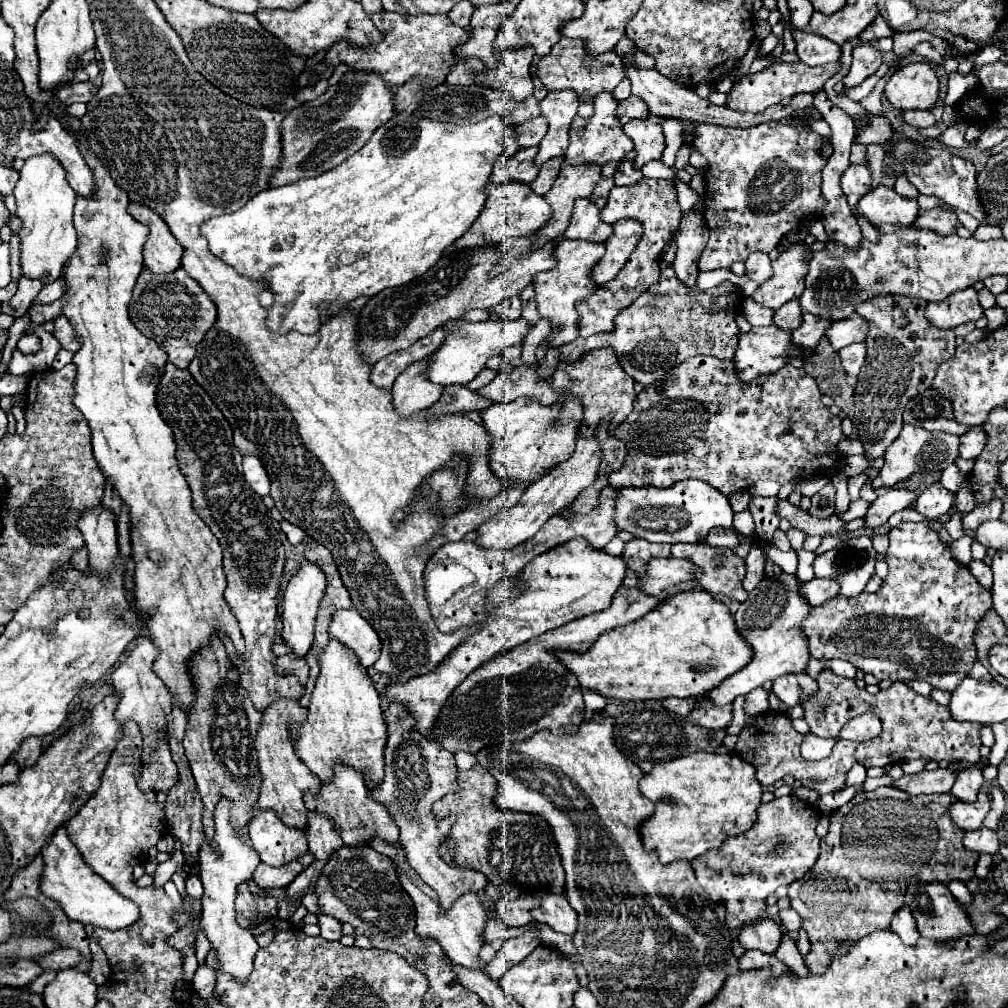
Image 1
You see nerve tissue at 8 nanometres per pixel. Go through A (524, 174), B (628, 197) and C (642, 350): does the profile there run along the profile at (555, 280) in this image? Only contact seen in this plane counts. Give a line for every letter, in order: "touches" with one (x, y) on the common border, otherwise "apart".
A: apart
B: touches (575, 311)
C: touches (564, 344)

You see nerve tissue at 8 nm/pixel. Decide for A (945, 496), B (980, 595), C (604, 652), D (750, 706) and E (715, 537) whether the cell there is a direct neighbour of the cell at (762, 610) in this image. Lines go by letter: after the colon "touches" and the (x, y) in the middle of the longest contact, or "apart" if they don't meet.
A: apart
B: touches (803, 633)
C: touches (743, 665)
D: touches (753, 689)
E: apart

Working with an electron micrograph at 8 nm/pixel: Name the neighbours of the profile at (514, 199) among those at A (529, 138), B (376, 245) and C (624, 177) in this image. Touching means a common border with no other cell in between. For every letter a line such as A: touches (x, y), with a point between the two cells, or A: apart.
A: apart
B: touches (475, 219)
C: apart

